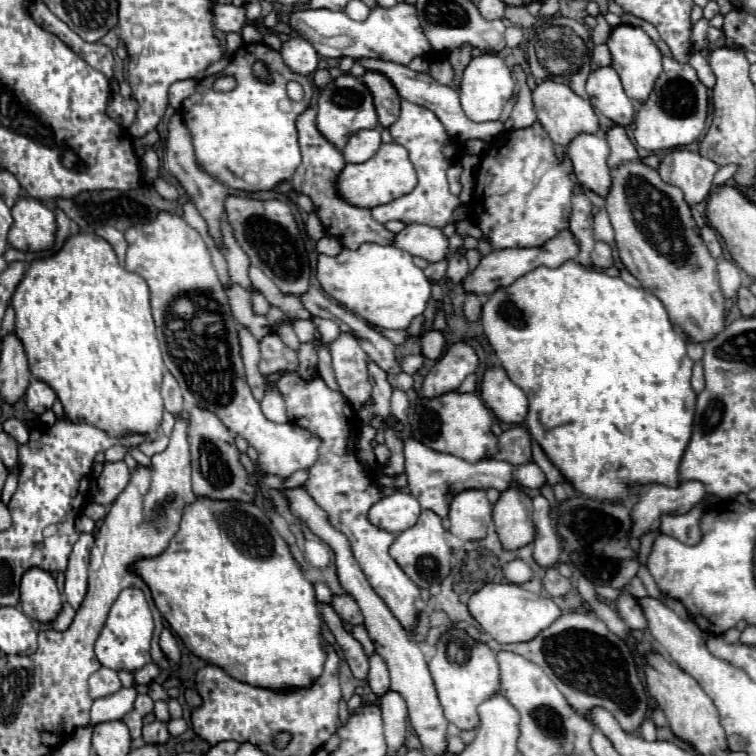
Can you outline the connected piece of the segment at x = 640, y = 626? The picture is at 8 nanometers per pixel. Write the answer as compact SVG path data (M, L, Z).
M621 592L621 596L615 602L619 616L625 620L625 624L633 630L645 630L647 622L643 616L643 610L639 606L639 602L629 594L629 592Z

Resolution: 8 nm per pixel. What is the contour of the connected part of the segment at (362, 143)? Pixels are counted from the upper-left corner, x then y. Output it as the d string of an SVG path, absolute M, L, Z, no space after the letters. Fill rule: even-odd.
M359 130L359 134L353 134L343 148L343 156L351 164L361 164L367 162L377 148L381 146L381 136L379 130Z

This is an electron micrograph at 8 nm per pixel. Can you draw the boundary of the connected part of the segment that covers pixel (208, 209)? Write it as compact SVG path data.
M175 114L169 122L169 136L167 136L167 152L165 152L165 162L167 162L167 168L169 172L179 180L179 184L185 188L187 196L195 202L199 214L207 220L209 224L209 234L213 236L215 244L218 246L221 244L221 228L220 219L225 212L225 200L227 196L231 194L231 190L221 184L219 180L215 180L213 176L209 176L207 172L203 172L197 162L195 162L195 156L193 156L193 146L191 146L191 136L187 134L187 128L183 126L183 118L179 114Z

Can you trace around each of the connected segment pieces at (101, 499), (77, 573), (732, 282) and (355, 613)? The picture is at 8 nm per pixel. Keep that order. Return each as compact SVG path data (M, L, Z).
M123 460L105 462L103 472L97 478L99 488L95 492L95 502L109 506L123 492L123 488L129 482L129 476L131 476L131 472L129 472L129 468L127 468L127 464Z
M81 534L69 554L65 570L65 598L77 610L85 598L88 587L89 550L93 546L93 534Z
M719 260L719 280L725 298L733 298L741 286L741 272L729 260Z
M341 594L341 596L333 596L331 600L331 606L333 610L341 616L341 620L349 622L349 624L363 624L363 614L361 614L361 608L359 604L355 602L353 596L349 594Z

